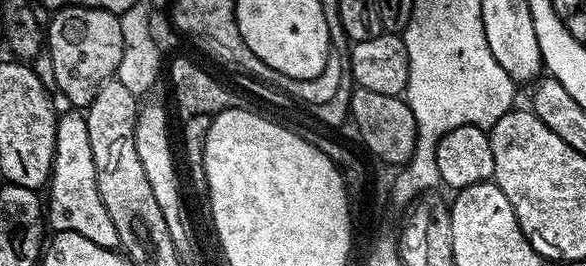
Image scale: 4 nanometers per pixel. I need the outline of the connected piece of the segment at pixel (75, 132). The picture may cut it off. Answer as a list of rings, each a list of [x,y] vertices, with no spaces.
[[[69,108],[66,109],[66,114],[62,113],[57,119],[57,147],[55,148],[55,156],[53,157],[53,177],[49,180],[47,187],[47,226],[53,232],[75,232],[79,236],[87,236],[87,240],[91,240],[100,246],[112,247],[115,242],[115,235],[113,233],[113,225],[111,224],[111,216],[107,216],[107,208],[103,208],[103,200],[99,196],[99,188],[97,187],[97,173],[95,172],[95,156],[91,156],[91,140],[89,133],[85,127],[85,115],[80,109]]]

